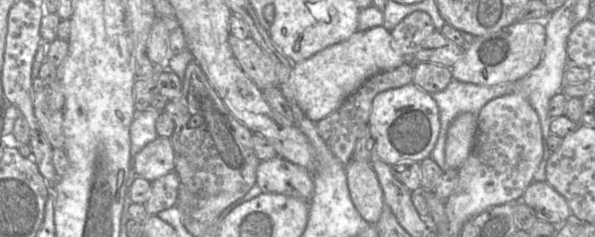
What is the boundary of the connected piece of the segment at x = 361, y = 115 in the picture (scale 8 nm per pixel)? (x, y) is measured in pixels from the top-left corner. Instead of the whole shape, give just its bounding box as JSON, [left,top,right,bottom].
[316,63,415,166]

